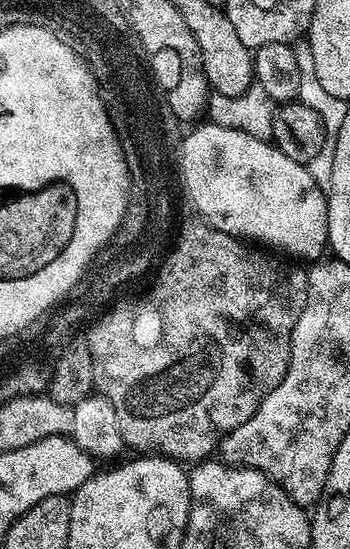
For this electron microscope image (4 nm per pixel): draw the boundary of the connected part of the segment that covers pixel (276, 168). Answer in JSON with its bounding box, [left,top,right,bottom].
[176,123,330,263]

